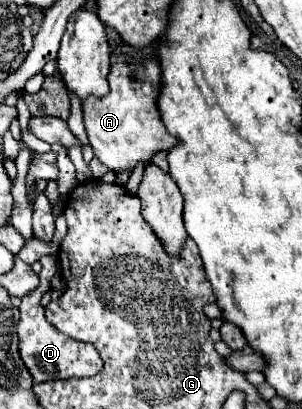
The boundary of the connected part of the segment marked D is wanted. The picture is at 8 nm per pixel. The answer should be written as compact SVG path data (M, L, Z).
M45 255L40 258L42 270L39 273L40 285L22 297L20 303L20 321L18 321L18 339L20 339L20 357L30 371L36 383L52 381L52 379L70 379L70 377L90 377L102 371L102 359L98 351L84 341L70 339L68 335L60 333L54 325L50 325L44 317L44 307L40 305L40 297L50 291L50 280L58 275L60 268L54 255Z

